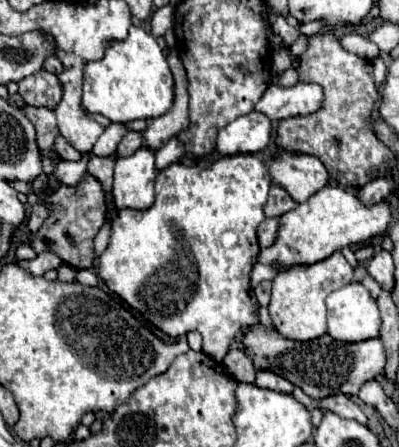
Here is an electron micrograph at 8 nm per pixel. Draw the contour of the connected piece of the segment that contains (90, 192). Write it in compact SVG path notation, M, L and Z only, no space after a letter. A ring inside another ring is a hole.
M83 176L83 180L77 186L59 186L47 196L47 204L51 204L49 218L41 224L37 230L31 246L39 252L55 252L61 256L65 264L81 268L91 268L95 260L93 252L93 238L99 232L99 228L105 222L105 194L101 184L93 176Z

